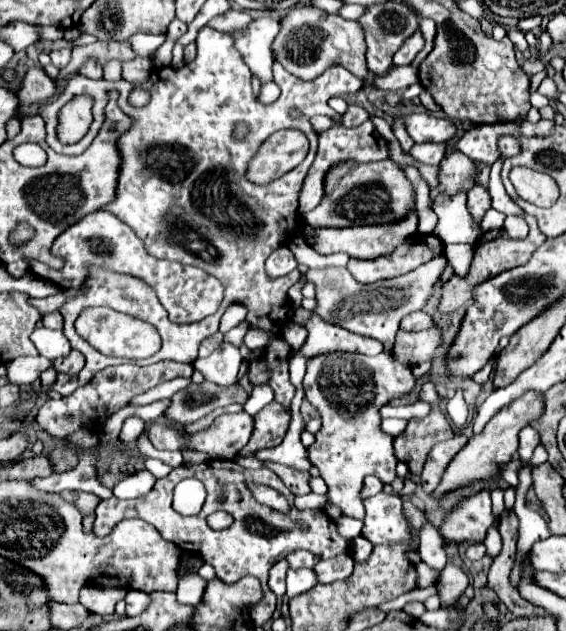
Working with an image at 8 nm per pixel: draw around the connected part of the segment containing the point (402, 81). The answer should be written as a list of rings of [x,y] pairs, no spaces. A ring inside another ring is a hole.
[[[411,65],[392,67],[386,74],[376,77],[371,86],[381,90],[399,90],[419,82],[418,70]]]

